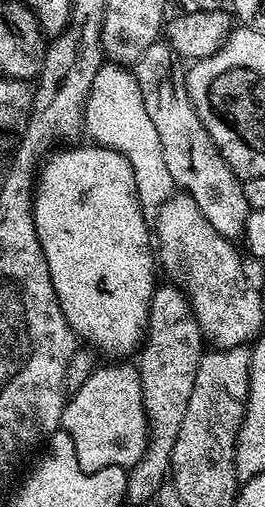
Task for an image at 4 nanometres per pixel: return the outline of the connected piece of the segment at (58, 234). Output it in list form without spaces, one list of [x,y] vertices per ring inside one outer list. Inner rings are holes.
[[[98,144],[84,150],[57,150],[48,153],[47,163],[45,158],[38,167],[33,191],[35,231],[49,264],[57,300],[71,329],[80,339],[88,338],[100,355],[134,355],[145,337],[151,296],[157,289],[157,258],[153,253],[153,234],[148,219],[135,194],[131,165],[123,155]]]

